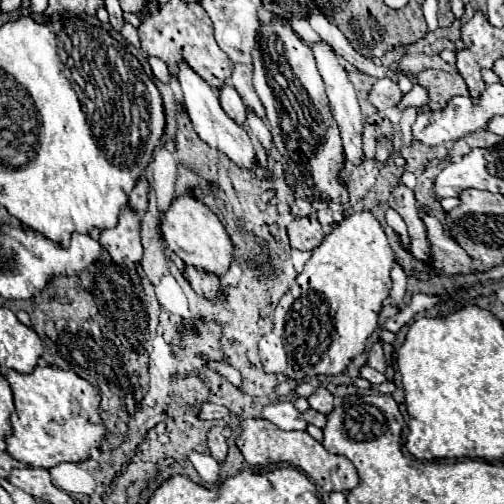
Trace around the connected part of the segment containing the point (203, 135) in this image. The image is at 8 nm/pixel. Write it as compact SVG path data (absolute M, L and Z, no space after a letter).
M185 62L179 66L179 84L183 88L183 94L185 94L185 106L187 106L187 114L193 122L193 128L195 132L199 134L199 138L203 142L207 142L211 148L219 150L221 154L225 154L227 158L231 158L239 168L243 170L251 170L255 168L255 146L249 138L249 134L245 132L243 126L235 124L227 114L225 110L221 108L219 104L219 98L217 98L217 92L201 78L197 76Z

